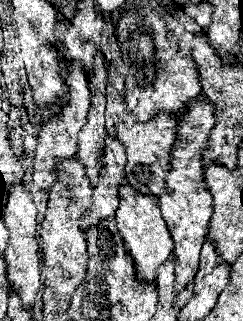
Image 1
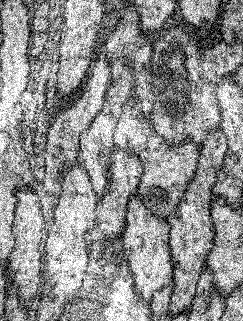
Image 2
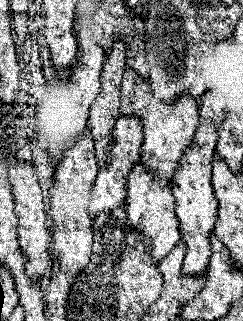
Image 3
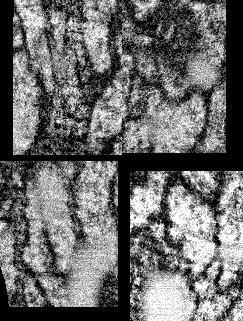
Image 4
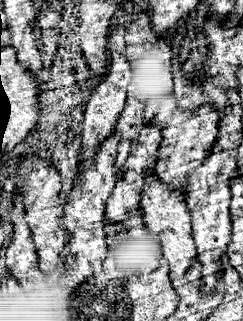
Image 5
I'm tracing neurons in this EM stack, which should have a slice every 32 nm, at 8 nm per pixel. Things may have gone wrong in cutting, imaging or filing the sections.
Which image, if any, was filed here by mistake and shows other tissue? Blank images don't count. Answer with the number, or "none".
none

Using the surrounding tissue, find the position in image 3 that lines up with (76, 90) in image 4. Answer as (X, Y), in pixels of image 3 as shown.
(40, 79)

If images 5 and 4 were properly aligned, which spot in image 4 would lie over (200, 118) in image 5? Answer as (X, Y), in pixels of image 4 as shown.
(188, 98)

